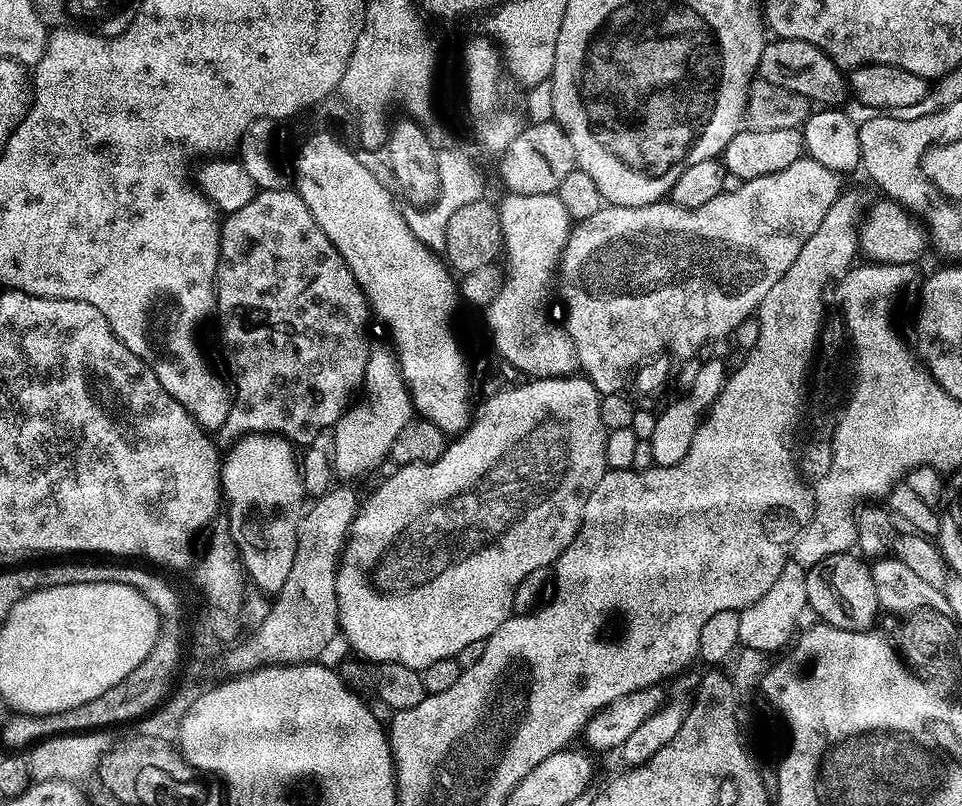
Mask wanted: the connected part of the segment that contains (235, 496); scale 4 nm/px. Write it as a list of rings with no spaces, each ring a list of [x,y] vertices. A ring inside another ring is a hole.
[[[253,434],[237,440],[229,449],[230,456],[226,456],[221,469],[221,483],[224,489],[226,499],[226,515],[229,520],[229,528],[232,531],[233,540],[236,543],[239,552],[239,561],[243,565],[243,571],[246,573],[247,579],[252,579],[252,584],[260,592],[265,592],[268,598],[275,597],[276,593],[282,590],[282,586],[286,583],[286,578],[290,574],[290,566],[294,566],[294,550],[296,549],[296,535],[298,534],[298,526],[300,518],[306,511],[306,493],[303,486],[303,478],[301,476],[301,465],[298,463],[298,452],[289,441],[283,437],[274,437],[270,434]]]

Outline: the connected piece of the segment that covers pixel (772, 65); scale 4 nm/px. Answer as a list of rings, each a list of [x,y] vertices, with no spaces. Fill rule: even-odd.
[[[771,39],[768,43],[765,43],[762,50],[758,76],[759,79],[766,82],[774,82],[774,86],[782,86],[782,90],[802,94],[813,105],[843,105],[844,88],[846,92],[845,73],[825,52],[818,50],[818,46],[814,46],[810,42]]]

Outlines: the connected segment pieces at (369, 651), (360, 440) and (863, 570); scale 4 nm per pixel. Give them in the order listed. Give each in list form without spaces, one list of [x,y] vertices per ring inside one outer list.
[[[573,374],[570,376],[551,376],[548,380],[539,378],[529,379],[527,382],[521,382],[511,388],[504,389],[503,392],[487,397],[483,402],[484,405],[475,409],[474,415],[467,428],[459,433],[449,443],[446,454],[442,454],[442,458],[438,458],[429,464],[405,464],[395,469],[393,476],[388,476],[372,493],[369,494],[368,500],[363,501],[362,509],[357,513],[356,523],[354,523],[351,533],[348,537],[348,543],[344,545],[344,552],[340,555],[340,569],[336,575],[336,593],[338,594],[338,614],[340,615],[339,631],[349,640],[351,651],[359,654],[366,660],[374,660],[380,664],[401,664],[402,666],[410,666],[411,668],[422,670],[426,666],[430,666],[433,662],[442,662],[442,658],[450,658],[458,655],[462,650],[466,650],[466,646],[471,644],[483,644],[489,636],[494,634],[494,630],[498,630],[498,626],[502,626],[502,622],[506,622],[508,617],[513,615],[514,608],[512,603],[516,600],[516,591],[520,588],[520,583],[527,576],[532,576],[535,572],[551,569],[556,563],[556,559],[562,554],[562,550],[566,550],[566,546],[570,546],[570,542],[574,542],[574,538],[578,534],[580,524],[584,521],[584,511],[586,510],[586,502],[590,498],[590,494],[594,490],[594,486],[598,486],[598,482],[604,477],[606,465],[604,462],[604,441],[606,439],[606,429],[602,424],[602,418],[599,417],[601,392],[593,386],[587,376],[583,374]]]
[[[373,347],[364,371],[364,384],[372,387],[372,405],[365,412],[349,411],[341,416],[331,433],[331,465],[335,475],[339,479],[341,476],[344,479],[341,481],[344,482],[352,482],[355,476],[362,475],[383,460],[387,461],[390,446],[394,446],[394,438],[402,430],[402,426],[406,426],[406,422],[414,419],[413,394],[409,391],[409,385],[395,355],[392,357],[386,349]]]
[[[852,552],[830,554],[811,565],[806,571],[806,598],[807,607],[817,612],[819,619],[825,624],[845,628],[848,631],[862,632],[875,618],[876,612],[881,611],[878,602],[878,590],[874,590],[871,571],[865,561]]]

